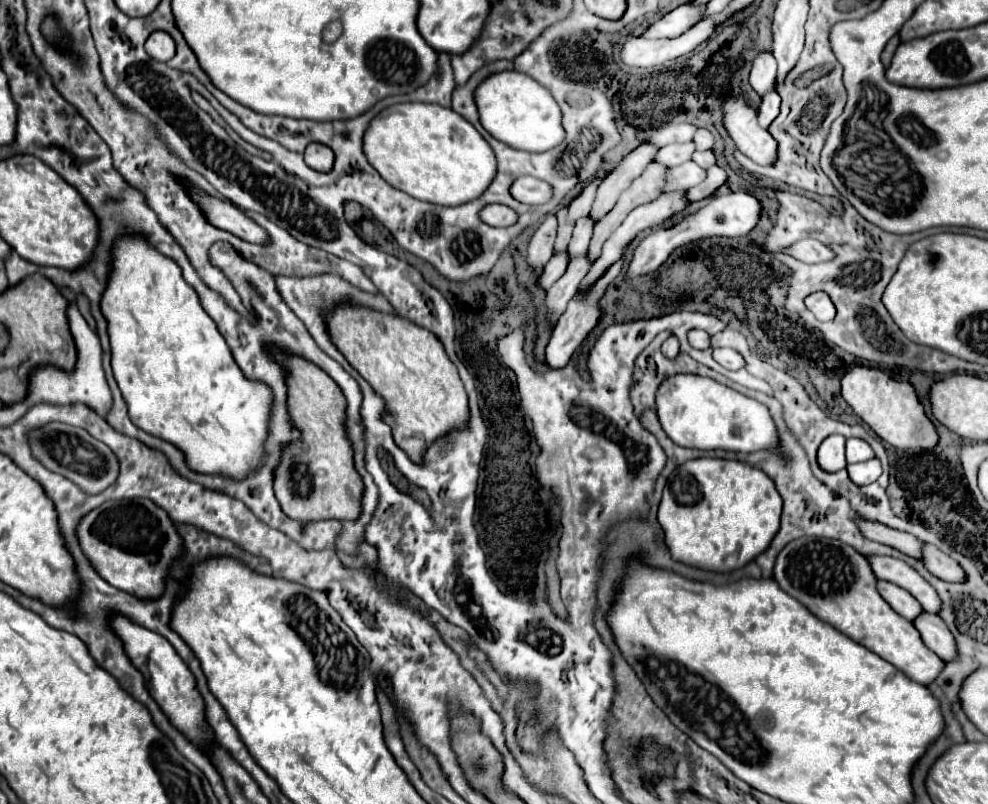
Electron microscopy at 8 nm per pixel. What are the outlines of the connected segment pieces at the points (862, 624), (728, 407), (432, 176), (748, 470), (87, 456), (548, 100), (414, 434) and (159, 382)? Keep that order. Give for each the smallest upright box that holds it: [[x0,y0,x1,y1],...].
[[774,536,944,686],[656,374,776,452],[362,102,494,206],[658,458,782,572],[28,422,118,492],[474,70,562,152],[326,304,468,462],[100,232,272,480]]

